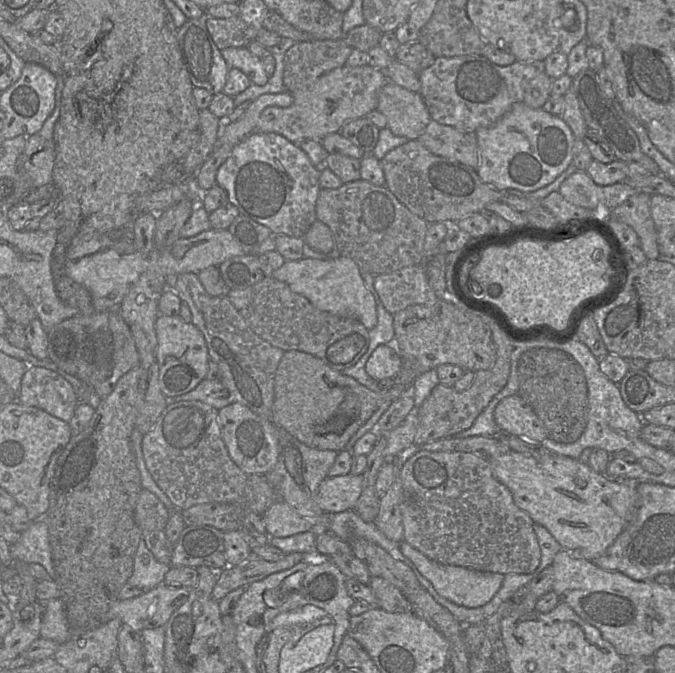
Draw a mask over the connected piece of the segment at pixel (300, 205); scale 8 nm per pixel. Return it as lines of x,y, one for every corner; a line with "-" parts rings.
252,132
233,147
227,160
219,167
216,184
223,188
228,200
239,211
271,230
272,235
303,238
316,219
316,201
320,191
320,169
315,167
307,154
283,136
271,132

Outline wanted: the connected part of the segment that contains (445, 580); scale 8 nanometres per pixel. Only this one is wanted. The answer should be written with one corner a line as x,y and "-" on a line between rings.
405,541
399,543
399,549
434,587
443,598
467,608
476,608
487,604
501,587
504,575
500,573
478,571
470,568
441,564
431,560

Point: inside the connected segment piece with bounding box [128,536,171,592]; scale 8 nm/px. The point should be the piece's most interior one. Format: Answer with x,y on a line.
148,573

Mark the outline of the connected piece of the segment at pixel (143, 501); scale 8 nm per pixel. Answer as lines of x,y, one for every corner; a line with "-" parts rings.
143,488
135,506
134,518
142,532
164,531
169,510
153,493

